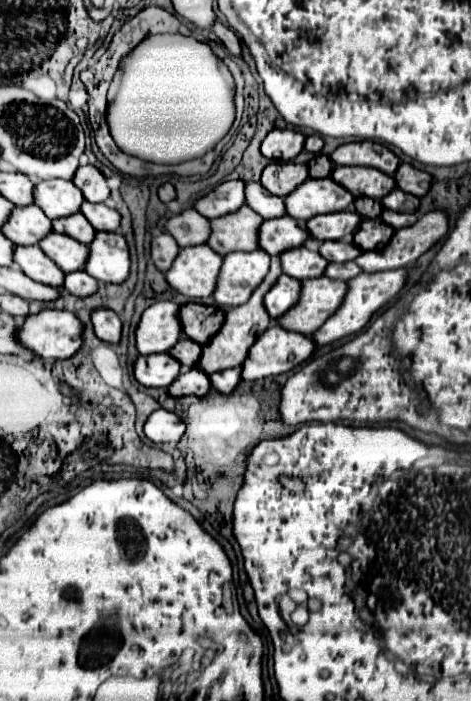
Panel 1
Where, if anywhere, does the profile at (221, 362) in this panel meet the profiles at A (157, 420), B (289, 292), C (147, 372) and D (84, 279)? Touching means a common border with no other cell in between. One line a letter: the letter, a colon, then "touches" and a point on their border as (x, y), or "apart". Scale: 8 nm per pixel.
A: apart
B: touches (264, 296)
C: apart
D: apart

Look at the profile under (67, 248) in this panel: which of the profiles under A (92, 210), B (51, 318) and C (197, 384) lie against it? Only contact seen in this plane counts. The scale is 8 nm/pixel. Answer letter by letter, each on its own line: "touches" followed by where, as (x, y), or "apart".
A: apart
B: apart
C: apart

